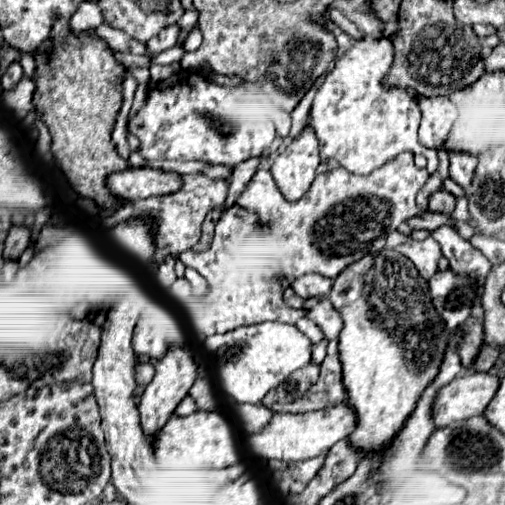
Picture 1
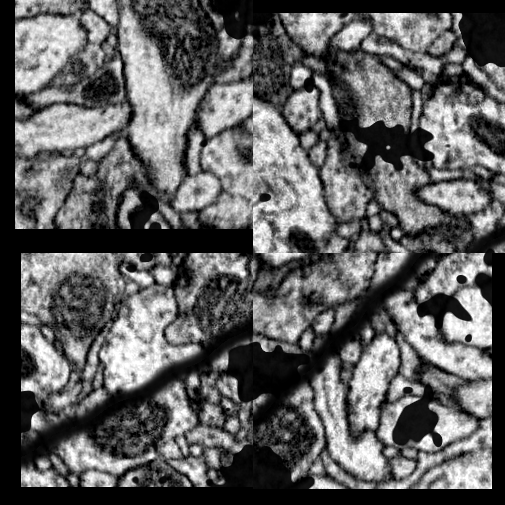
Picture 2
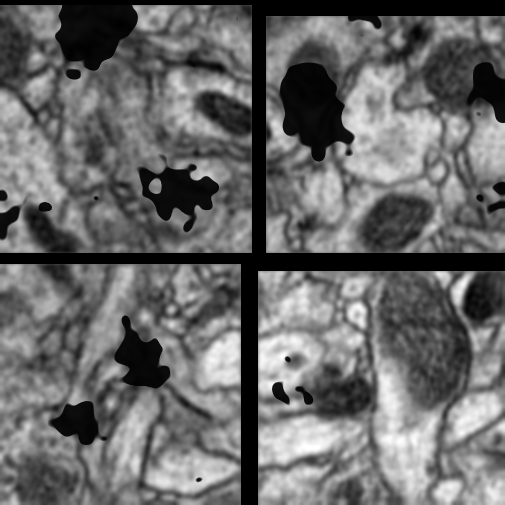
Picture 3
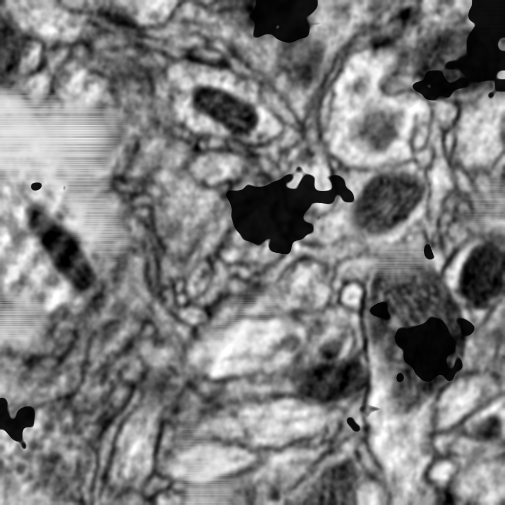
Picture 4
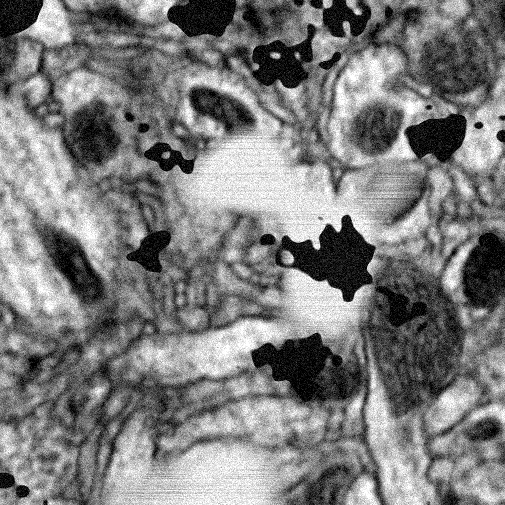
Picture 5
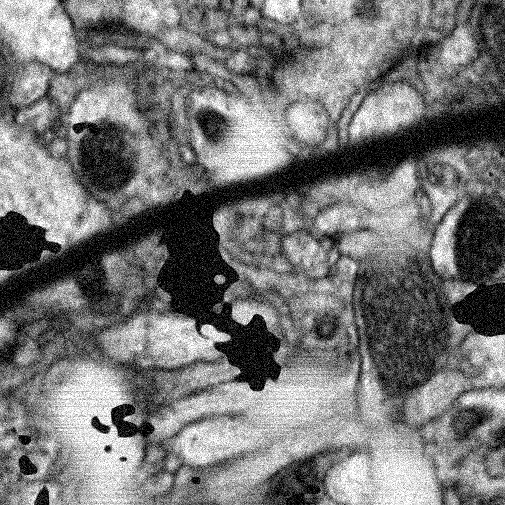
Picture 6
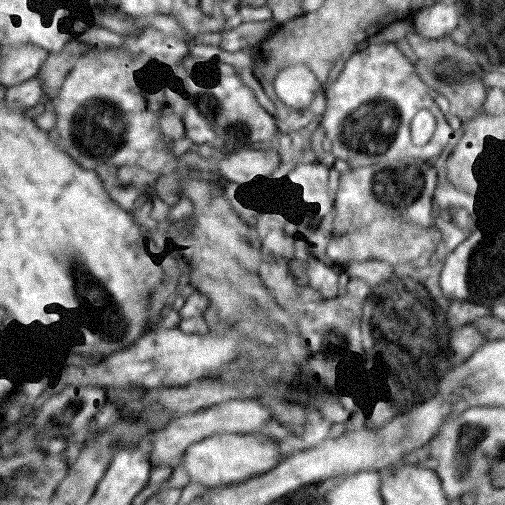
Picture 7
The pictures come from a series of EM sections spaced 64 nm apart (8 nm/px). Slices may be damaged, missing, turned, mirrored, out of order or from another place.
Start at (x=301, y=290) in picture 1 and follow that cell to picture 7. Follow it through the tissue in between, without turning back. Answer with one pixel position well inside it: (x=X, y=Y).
(x=375, y=273)

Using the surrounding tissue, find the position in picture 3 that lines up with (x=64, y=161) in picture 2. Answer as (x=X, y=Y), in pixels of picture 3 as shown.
(x=316, y=467)

